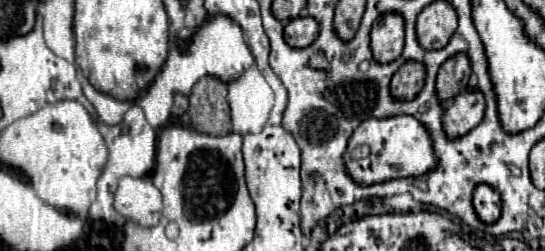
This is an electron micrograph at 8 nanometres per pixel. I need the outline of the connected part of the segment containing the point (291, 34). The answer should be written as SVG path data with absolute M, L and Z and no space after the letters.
M293 18L285 26L285 42L293 48L305 48L313 44L319 36L319 24L315 18Z

